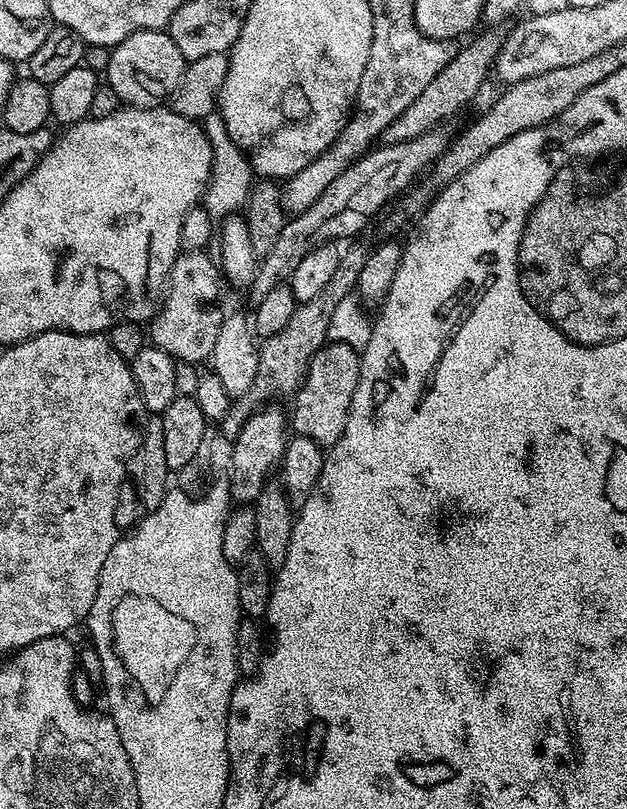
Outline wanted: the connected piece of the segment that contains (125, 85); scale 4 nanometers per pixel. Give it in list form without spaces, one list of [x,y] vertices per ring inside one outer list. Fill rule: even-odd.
[[[159,28],[138,30],[107,53],[106,83],[118,94],[121,105],[134,108],[155,108],[163,105],[178,90],[184,77],[186,61],[182,50],[174,46],[167,31]]]

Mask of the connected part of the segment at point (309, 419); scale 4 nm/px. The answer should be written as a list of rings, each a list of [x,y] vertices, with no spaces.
[[[325,343],[308,363],[308,373],[300,385],[290,408],[290,428],[295,435],[305,436],[322,446],[331,446],[342,438],[354,390],[358,390],[360,377],[360,352],[349,344]]]

